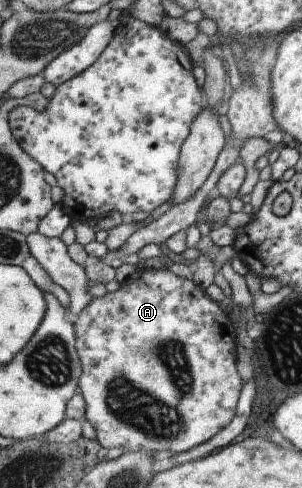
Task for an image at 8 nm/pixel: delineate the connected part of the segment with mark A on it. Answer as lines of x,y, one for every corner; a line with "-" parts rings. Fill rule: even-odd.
166,268
139,270
138,273
126,279
114,293
106,292
106,295
92,299
86,305
86,309
82,309
78,313
72,327
74,327
74,337
76,337
76,353
78,353
80,367
82,367
82,373
80,373
76,385
80,389
85,403
84,418
94,428
95,439
102,447
112,449
122,445
122,449
126,449
128,452
140,451
142,448
143,450
170,451
174,454
182,453
182,451
188,451
210,439
218,429
225,427
234,416
241,380
235,365
236,343
233,329
228,315
224,314
216,302
204,293
204,288
193,283
192,280
181,279
-
162,407
172,409
172,413
166,413
172,419
162,419
162,417
166,417
162,413

